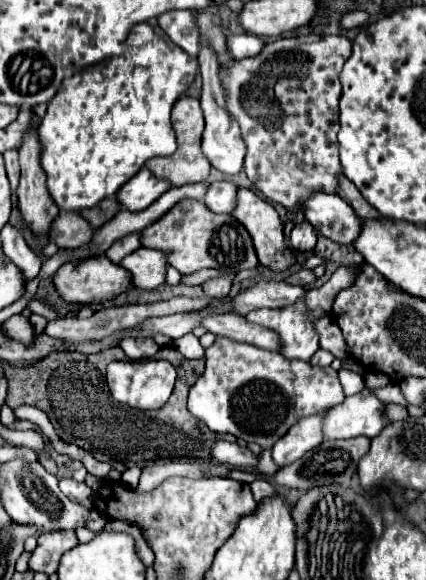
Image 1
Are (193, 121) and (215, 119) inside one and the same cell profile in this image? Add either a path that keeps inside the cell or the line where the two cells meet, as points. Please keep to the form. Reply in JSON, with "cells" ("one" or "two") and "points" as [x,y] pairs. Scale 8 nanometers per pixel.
{"cells":"two","points":[[199,99],[205,119],[205,129],[201,138],[201,150],[210,162],[213,170]]}

